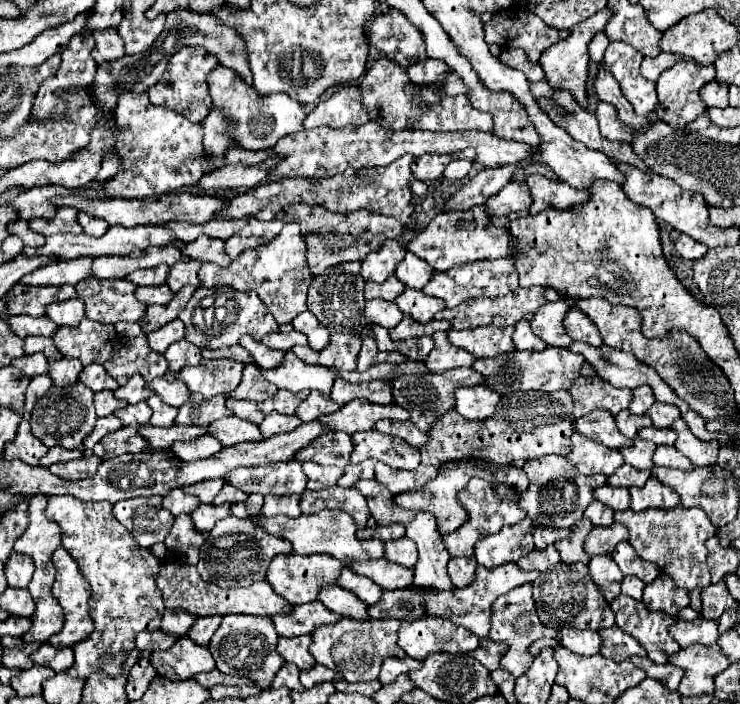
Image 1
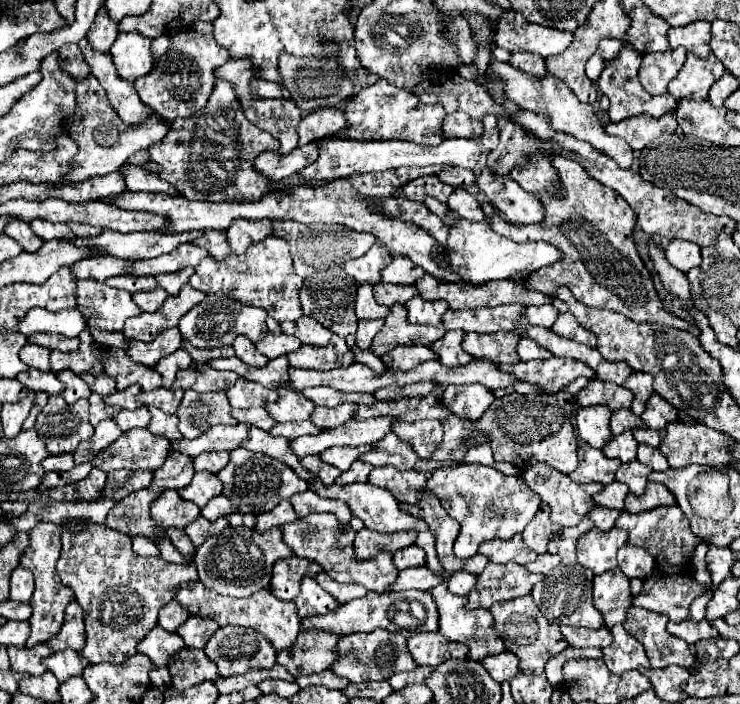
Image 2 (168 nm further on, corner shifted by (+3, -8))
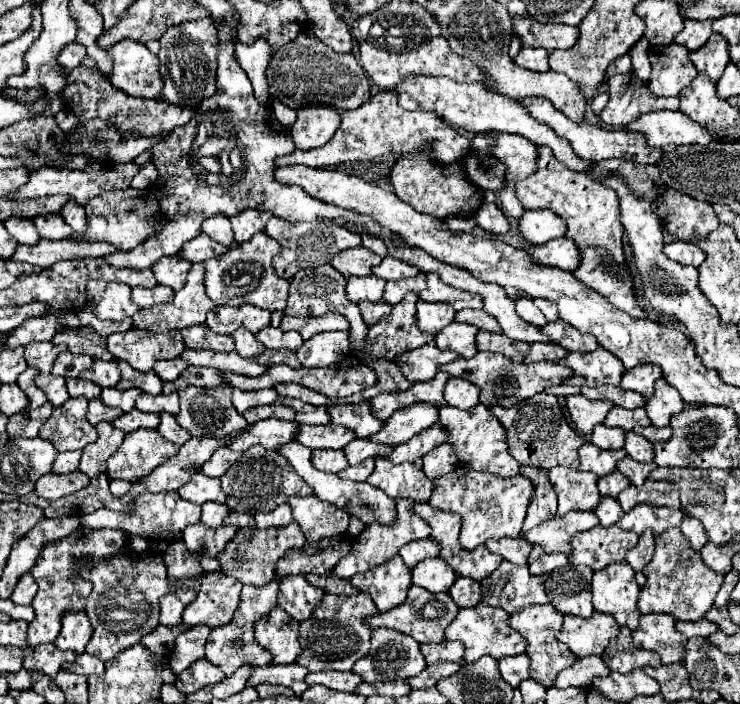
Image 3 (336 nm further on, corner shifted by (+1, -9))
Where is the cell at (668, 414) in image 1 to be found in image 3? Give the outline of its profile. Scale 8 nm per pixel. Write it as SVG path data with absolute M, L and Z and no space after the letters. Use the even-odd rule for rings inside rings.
M662 378L656 380L654 394L646 402L646 412L654 426L668 426L672 414L678 414L684 410L684 400L680 394Z

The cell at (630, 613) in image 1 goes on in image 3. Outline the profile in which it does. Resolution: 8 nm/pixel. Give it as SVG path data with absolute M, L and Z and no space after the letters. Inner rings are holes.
M644 614L640 616L640 628L632 632L632 640L638 648L658 652L662 664L682 662L686 638L674 624L676 620L670 614Z

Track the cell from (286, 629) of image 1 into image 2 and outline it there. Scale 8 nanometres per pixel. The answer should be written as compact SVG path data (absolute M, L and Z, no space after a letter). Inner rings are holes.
M370 591L364 599L356 599L352 603L340 605L334 613L326 613L326 615L312 615L312 617L304 617L300 621L300 627L304 631L310 629L320 629L326 633L334 633L334 635L350 635L356 631L364 631L370 633L374 629L386 629L386 631L398 631L404 637L408 635L416 635L416 633L424 633L424 631L438 631L438 619L436 619L436 607L432 603L432 597L426 591L390 591L390 593L374 593ZM412 603L420 603L424 609L424 619L418 619L412 613ZM398 613L406 613L408 621L406 623L398 623L396 617Z

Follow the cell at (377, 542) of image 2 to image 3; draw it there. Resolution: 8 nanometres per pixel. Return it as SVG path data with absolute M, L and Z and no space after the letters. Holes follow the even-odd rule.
M396 498L396 522L394 524L380 524L380 522L368 524L364 528L364 532L354 540L354 548L352 548L350 556L342 558L336 564L334 574L338 578L350 580L352 576L362 574L362 572L368 572L368 570L372 570L372 568L388 562L390 558L394 558L404 544L408 544L412 540L428 538L430 536L430 526L412 510L412 504L414 504L414 500L410 500L410 498Z

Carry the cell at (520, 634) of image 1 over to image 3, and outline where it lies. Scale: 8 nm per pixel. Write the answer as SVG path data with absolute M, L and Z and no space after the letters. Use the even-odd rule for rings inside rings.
M554 604L530 606L530 608L524 608L522 612L516 612L510 616L510 626L530 642L528 650L526 650L526 654L532 660L530 676L532 676L532 680L540 682L544 688L552 688L556 682L556 676L564 668L570 668L576 662L576 656L570 652L570 648L566 648L566 644L558 642L554 636L562 628L562 620L564 620L564 614L558 612Z

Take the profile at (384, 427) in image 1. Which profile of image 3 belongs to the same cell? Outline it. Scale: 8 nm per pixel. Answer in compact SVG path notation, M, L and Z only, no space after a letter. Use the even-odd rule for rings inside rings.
M440 444L438 448L434 448L434 452L426 454L422 460L424 460L424 474L432 482L446 476L448 472L452 472L458 466L452 444Z

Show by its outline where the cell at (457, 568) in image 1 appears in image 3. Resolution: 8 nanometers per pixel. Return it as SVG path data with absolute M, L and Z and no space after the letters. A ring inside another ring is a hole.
M458 578L448 594L460 608L472 608L482 602L482 586L472 578Z

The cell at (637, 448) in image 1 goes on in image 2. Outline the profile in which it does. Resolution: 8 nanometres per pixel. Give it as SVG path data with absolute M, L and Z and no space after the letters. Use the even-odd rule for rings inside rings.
M624 431L624 435L614 435L612 443L608 443L608 447L604 447L602 451L612 459L620 459L622 463L632 463L636 461L638 441L634 439L632 431Z

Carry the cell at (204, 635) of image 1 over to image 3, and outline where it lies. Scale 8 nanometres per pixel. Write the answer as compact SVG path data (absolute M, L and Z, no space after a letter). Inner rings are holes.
M208 572L202 578L198 596L184 610L184 624L190 628L198 624L216 628L230 622L240 600L240 590L242 584L232 576L222 572ZM230 594L234 594L234 598Z

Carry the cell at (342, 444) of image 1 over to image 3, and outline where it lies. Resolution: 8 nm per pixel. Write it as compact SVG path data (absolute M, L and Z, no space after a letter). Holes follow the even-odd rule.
M352 440L344 452L348 456L348 462L350 464L360 464L362 460L366 458L378 458L378 456L388 456L392 454L392 446L386 446L386 444L378 444L378 442L372 442L372 440Z

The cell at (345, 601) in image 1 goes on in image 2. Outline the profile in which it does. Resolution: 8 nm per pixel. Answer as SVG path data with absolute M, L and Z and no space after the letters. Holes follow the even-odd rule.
M312 577L304 579L302 591L294 603L296 603L300 617L324 615L324 613L332 613L340 607L340 603L336 603L336 599L332 595L328 595L328 591L324 591Z

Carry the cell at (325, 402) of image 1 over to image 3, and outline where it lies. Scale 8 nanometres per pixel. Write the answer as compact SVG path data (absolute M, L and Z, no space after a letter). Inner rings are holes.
M364 400L360 404L328 406L328 412L332 416L332 424L340 424L340 426L350 428L352 432L356 432L358 438L370 438L384 426L384 420L378 420L372 414L370 400Z

